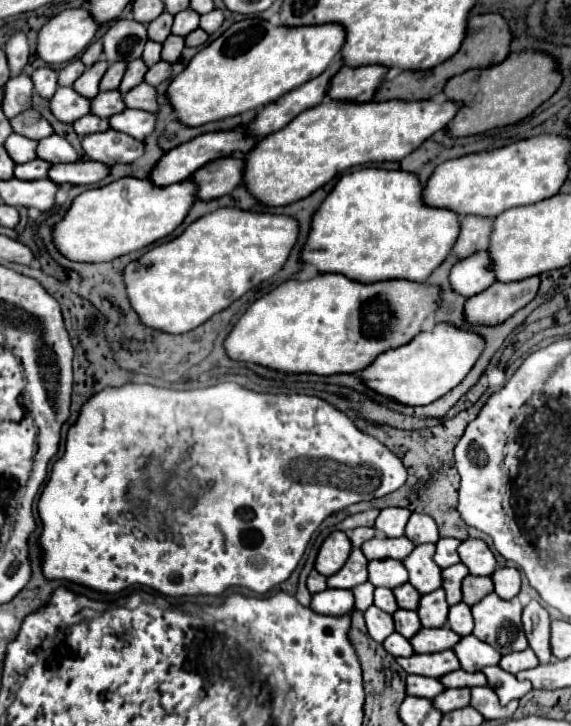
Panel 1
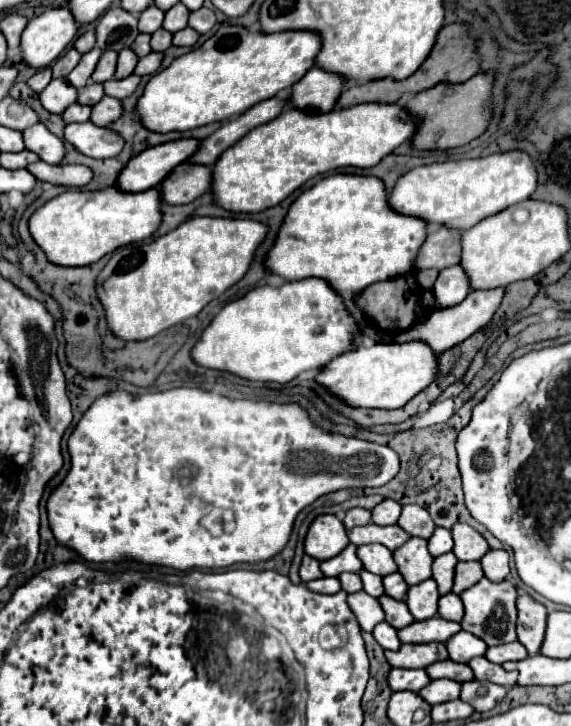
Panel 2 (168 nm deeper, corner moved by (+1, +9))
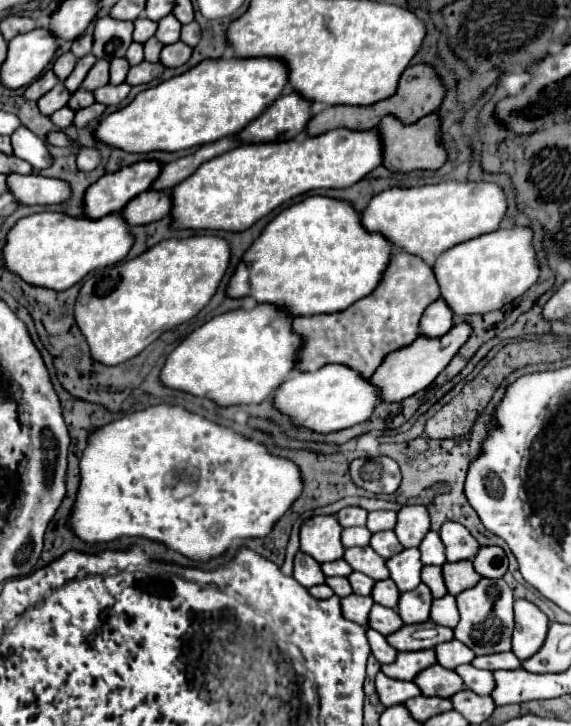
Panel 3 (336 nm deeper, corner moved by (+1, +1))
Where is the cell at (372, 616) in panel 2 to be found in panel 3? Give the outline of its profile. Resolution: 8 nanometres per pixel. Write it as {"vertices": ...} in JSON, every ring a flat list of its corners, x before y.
{"vertices":[[351,594,351,596,345,596,341,598,341,612,347,620,351,622,357,622,357,624,367,624,367,614,373,606,373,600,371,596,357,596,357,594]]}

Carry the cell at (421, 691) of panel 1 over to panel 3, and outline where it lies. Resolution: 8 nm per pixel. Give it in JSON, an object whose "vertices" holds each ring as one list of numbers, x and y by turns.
{"vertices":[[379,672,375,676,375,688,379,694,379,700,385,708,395,706,395,704,405,704,409,698,415,698,421,694,415,682,405,682,405,680,393,680]]}

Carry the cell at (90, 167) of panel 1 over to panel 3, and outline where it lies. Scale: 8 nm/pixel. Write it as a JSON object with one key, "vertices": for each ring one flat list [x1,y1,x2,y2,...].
{"vertices":[[9,174,7,184,9,184,9,192,23,206,59,204,71,196,69,184,65,184,63,180,45,178,37,174,29,174,29,176]]}

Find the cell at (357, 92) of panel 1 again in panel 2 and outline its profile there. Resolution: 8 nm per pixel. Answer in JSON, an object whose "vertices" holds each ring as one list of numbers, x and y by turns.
{"vertices":[[315,66,307,72,307,76,301,78,301,82,293,86,291,106,303,110,311,108,315,112,331,112,337,104,337,96,343,92,345,82,347,80,343,76]]}

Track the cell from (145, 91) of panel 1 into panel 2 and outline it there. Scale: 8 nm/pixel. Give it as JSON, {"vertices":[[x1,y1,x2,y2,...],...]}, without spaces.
{"vertices":[[131,74,131,76,123,78,123,80,107,80,103,84,103,88,105,88,105,94,107,96,113,96,113,98,123,100,123,98,129,98,129,96,135,94,139,82,141,82,141,78,137,74]]}

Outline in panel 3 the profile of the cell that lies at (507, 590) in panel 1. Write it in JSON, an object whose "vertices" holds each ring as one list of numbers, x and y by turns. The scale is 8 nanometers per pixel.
{"vertices":[[481,546,473,558,473,566,481,576,501,578,507,572,507,556,499,546]]}

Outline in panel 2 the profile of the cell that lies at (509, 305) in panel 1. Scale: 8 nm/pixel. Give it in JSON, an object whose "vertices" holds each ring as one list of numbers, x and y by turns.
{"vertices":[[491,288,485,292,469,292,469,296,461,302,455,304,453,308,435,308,433,312,427,314,425,322,415,324,413,328,401,332,395,342,409,342,409,340,425,340,435,352,445,352,451,346,459,344,461,340,467,340,471,334,475,334,477,330,481,330,485,324,491,322,493,314,497,312,497,308,501,306,501,300,505,296,507,288]]}

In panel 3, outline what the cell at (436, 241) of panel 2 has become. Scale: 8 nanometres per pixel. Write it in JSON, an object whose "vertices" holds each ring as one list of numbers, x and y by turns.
{"vertices":[[395,250,381,282,369,296,357,300,347,310,299,316,291,322,293,332,301,334,301,346,297,350,297,364,289,376,315,372,325,364,345,364,361,372,361,376,371,378,389,352,409,346,419,336,419,320,425,308,439,298,439,294,429,294,429,288,437,288,431,268,417,256]]}

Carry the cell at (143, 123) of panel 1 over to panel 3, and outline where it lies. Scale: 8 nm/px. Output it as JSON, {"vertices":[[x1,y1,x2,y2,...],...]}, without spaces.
{"vertices":[[95,102,93,106,87,106,87,108,81,108,81,110,77,110,77,112,75,112,73,126,83,128,85,124,89,124,89,122,91,122,91,120,95,120,95,118,99,118,101,114,103,114,103,104]]}

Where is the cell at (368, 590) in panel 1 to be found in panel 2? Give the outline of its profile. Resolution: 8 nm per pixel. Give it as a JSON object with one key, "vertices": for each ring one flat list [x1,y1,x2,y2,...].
{"vertices":[[345,572,343,576,339,576,339,580,341,580,343,590,349,592,349,594,361,590,361,576,359,576,359,574,347,574,347,572]]}

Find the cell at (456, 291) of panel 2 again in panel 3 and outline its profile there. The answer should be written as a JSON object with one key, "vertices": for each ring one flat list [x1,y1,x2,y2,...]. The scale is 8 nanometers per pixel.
{"vertices":[[439,298,423,312,421,324,419,324,419,334,427,336,427,338,439,338,439,336,445,336,451,330,451,326,453,326,453,312]]}

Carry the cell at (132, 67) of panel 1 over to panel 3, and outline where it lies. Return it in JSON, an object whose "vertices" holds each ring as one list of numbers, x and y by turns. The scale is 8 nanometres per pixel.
{"vertices":[[117,58,117,60,111,60,111,84,121,84,125,82,125,76,129,72,129,62,125,58]]}

